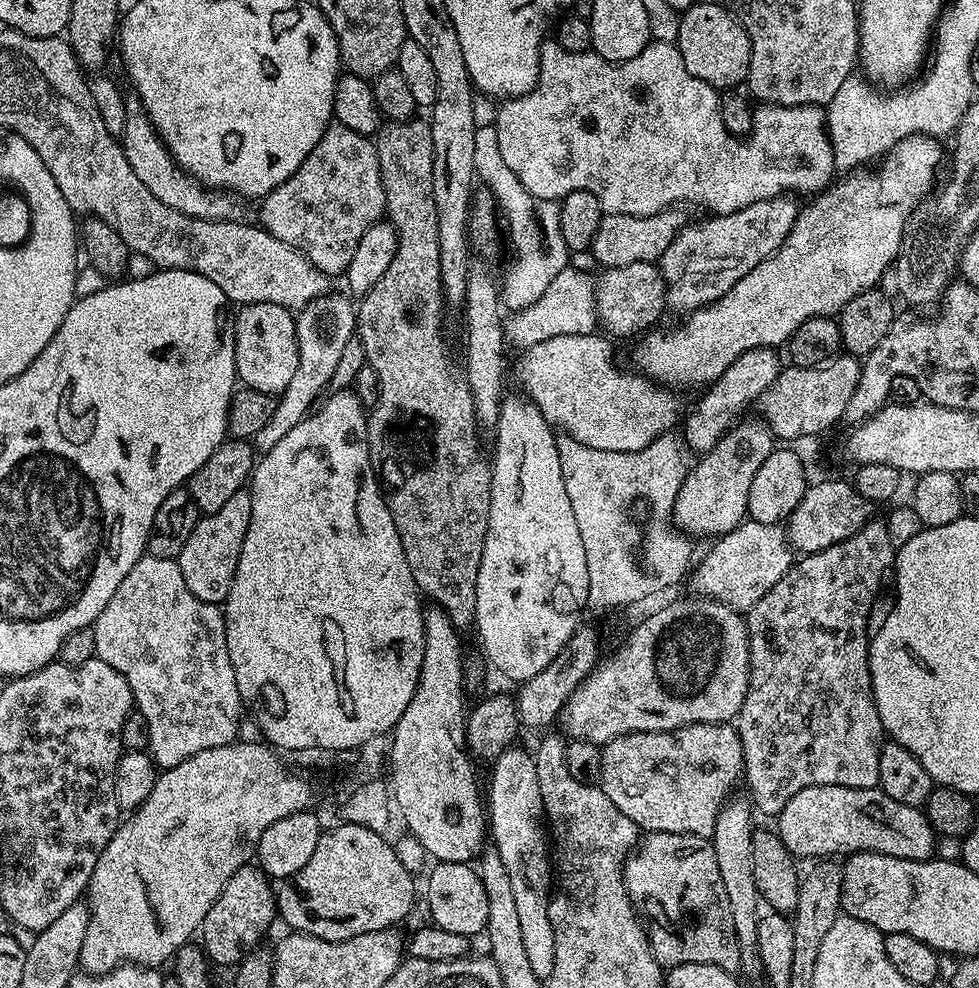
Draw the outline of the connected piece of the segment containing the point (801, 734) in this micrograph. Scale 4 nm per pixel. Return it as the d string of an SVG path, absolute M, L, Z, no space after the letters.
M873 518L868 521L858 534L838 542L834 546L826 546L826 550L809 552L801 555L793 563L788 572L765 594L746 614L748 621L748 641L750 642L750 678L746 698L740 707L740 715L734 721L734 727L742 742L744 755L743 783L748 783L747 795L750 797L757 813L765 812L769 818L780 815L782 806L798 794L798 790L806 790L806 786L850 786L851 788L874 788L880 783L878 778L878 758L882 741L886 733L878 718L878 706L874 702L872 683L870 682L870 662L868 661L868 641L870 627L868 619L872 616L872 603L880 592L880 583L884 575L889 575L896 559L897 549L892 547L888 525L883 519Z

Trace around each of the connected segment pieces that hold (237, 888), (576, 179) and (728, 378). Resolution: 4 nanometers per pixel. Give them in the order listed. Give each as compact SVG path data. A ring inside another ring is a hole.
M247 864L239 868L226 882L222 894L218 894L218 902L210 906L210 914L206 914L202 929L202 947L207 958L213 965L239 965L240 961L261 943L260 940L268 932L272 919L277 919L276 892L269 877L260 871L259 867Z
M554 38L545 39L544 45L540 48L540 80L535 86L524 96L513 96L499 105L500 109L496 112L496 120L494 119L494 131L498 138L498 150L502 150L502 159L506 162L506 166L510 166L510 170L514 170L514 174L518 174L518 182L522 182L522 186L526 186L526 190L530 190L530 194L534 194L538 198L546 198L547 200L559 201L566 194L570 194L574 190L590 190L590 194L594 194L598 198L598 202L602 206L602 210L609 216L649 216L650 214L658 214L665 208L673 206L685 206L684 204L697 204L700 208L709 208L709 213L718 216L729 216L738 210L742 210L746 206L754 206L754 202L762 202L769 200L775 196L785 194L797 194L796 192L808 192L807 194L815 194L828 187L833 183L834 175L837 171L834 162L834 150L832 149L831 138L828 136L828 117L825 109L819 104L807 104L806 106L778 106L777 104L760 104L754 111L754 122L752 123L752 131L747 138L732 136L726 126L722 126L722 114L720 113L720 98L717 89L712 88L706 82L702 82L702 78L694 78L694 74L690 74L690 70L686 70L686 62L682 62L682 54L676 49L675 44L667 44L661 40L652 40L642 50L642 54L638 54L629 60L621 60L613 62L603 60L601 56L597 56L595 52L589 50L586 52L571 52L570 50L562 50L562 46L558 46L558 42Z
M776 348L746 350L746 354L734 358L734 362L730 362L730 366L726 366L726 370L721 376L712 381L705 391L708 393L689 412L687 409L686 415L683 417L684 436L682 435L682 440L689 449L692 447L696 454L708 452L723 438L724 433L737 423L738 417L741 415L739 412L748 403L749 407L760 399L764 391L772 385L774 378L778 378L778 374L782 371L778 353Z

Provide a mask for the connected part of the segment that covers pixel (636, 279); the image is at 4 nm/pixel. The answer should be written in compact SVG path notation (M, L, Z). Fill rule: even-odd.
M653 261L630 262L630 266L609 268L599 273L596 283L596 318L605 333L639 337L655 329L660 315L666 312L668 287ZM601 275L601 276L600 276ZM608 331L608 332L607 332Z

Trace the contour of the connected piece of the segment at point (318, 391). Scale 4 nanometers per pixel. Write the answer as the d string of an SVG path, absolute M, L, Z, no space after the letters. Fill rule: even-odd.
M332 295L314 298L305 308L295 313L300 365L298 370L294 370L294 378L290 378L290 386L286 386L286 390L276 400L276 409L274 414L270 414L270 422L266 422L266 426L262 426L260 433L254 437L257 453L263 454L278 446L278 442L282 442L282 438L286 438L286 434L290 434L290 430L294 430L294 426L298 426L298 422L302 422L313 411L314 405L325 395L324 387L339 370L340 359L343 358L348 343L351 340L353 343L357 305L347 295Z

